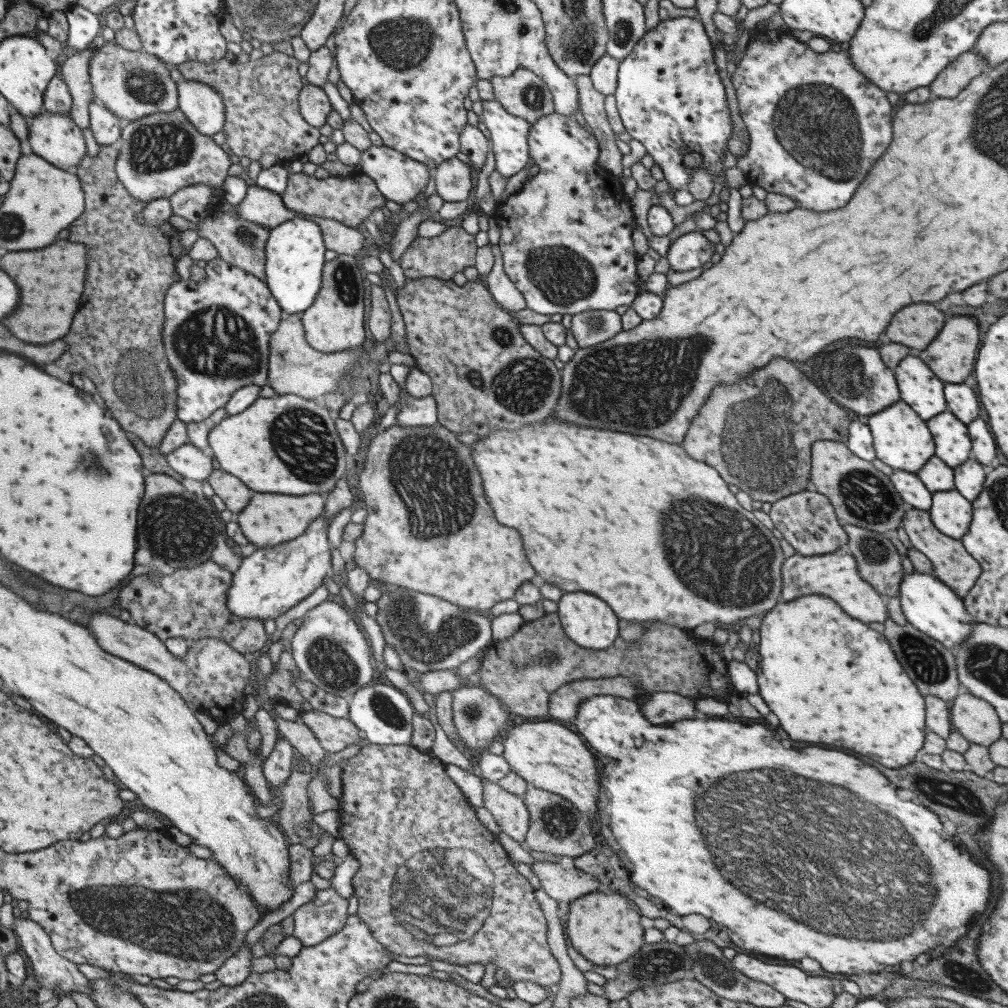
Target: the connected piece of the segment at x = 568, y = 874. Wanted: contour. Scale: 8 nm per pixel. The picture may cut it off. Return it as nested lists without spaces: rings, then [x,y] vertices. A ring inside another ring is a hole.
[[[533,860],[530,869],[538,880],[540,889],[557,902],[569,904],[587,892],[597,891],[597,881],[575,867],[565,869],[559,863]]]

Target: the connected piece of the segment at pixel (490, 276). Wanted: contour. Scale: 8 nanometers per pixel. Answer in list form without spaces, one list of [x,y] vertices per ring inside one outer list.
[[[489,243],[487,245],[492,248],[494,263],[491,270],[483,278],[482,283],[492,299],[505,311],[514,314],[518,310],[523,310],[526,308],[524,298],[502,269],[502,256],[498,245]]]

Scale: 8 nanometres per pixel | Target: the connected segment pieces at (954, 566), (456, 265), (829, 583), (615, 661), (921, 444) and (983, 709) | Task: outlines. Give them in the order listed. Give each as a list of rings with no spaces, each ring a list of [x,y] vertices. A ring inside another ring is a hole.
[[[907,508],[901,524],[903,525],[903,529],[905,529],[905,534],[907,534],[911,546],[931,562],[931,574],[937,577],[947,588],[953,590],[955,596],[959,596],[959,598],[965,597],[980,575],[981,567],[979,563],[975,562],[963,550],[961,542],[948,538],[935,529],[935,526],[931,523],[928,511]]]
[[[453,223],[437,236],[430,238],[415,237],[399,260],[405,278],[418,279],[433,277],[439,280],[449,280],[465,266],[474,266],[475,253],[478,246],[474,235],[463,230],[458,223]]]
[[[838,549],[819,556],[799,556],[795,553],[784,560],[780,566],[780,575],[783,600],[795,600],[807,594],[821,594],[836,602],[847,616],[866,625],[869,622],[882,623],[888,616],[886,603],[881,595],[858,575],[855,560],[843,550]]]
[[[544,613],[544,615],[531,622],[524,622],[506,640],[496,640],[487,644],[487,653],[483,656],[480,668],[475,675],[480,678],[480,687],[483,687],[491,696],[494,696],[504,707],[517,714],[532,720],[548,719],[548,700],[550,694],[562,684],[569,681],[587,680],[595,678],[611,678],[613,676],[625,676],[640,688],[643,695],[651,692],[672,692],[679,696],[699,699],[710,696],[717,700],[725,701],[727,692],[733,686],[727,676],[726,664],[717,650],[718,645],[708,640],[700,640],[692,633],[684,634],[685,629],[663,624],[662,622],[651,622],[644,625],[644,633],[638,645],[628,645],[621,637],[615,637],[610,647],[603,650],[592,651],[588,648],[578,647],[569,640],[560,625],[556,613]],[[641,646],[655,650],[655,656],[649,656]]]
[[[901,399],[869,416],[867,426],[877,460],[893,470],[916,473],[934,455],[934,442],[926,421],[921,420]]]
[[[971,693],[957,695],[949,703],[951,730],[964,736],[970,743],[988,747],[993,741],[1001,738],[1000,722],[995,709],[986,700]]]

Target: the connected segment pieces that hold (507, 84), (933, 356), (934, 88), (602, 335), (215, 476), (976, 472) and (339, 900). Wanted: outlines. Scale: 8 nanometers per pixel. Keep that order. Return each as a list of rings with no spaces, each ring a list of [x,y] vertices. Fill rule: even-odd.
[[[517,68],[510,76],[489,80],[494,99],[505,112],[529,125],[553,113],[553,99],[545,83],[527,68]]]
[[[965,316],[951,317],[945,321],[938,335],[925,347],[925,350],[914,352],[919,360],[926,364],[931,372],[943,383],[959,384],[973,370],[978,350],[977,324]]]
[[[969,50],[959,54],[956,60],[947,64],[931,84],[929,90],[933,97],[953,98],[967,86],[975,76],[979,76],[987,70],[988,63],[979,58],[977,52]]]
[[[613,310],[578,312],[571,317],[570,330],[578,348],[587,348],[616,336],[622,330],[620,315]]]
[[[212,469],[207,478],[214,494],[224,502],[226,509],[232,514],[239,514],[249,498],[255,494],[247,486],[243,486],[235,476],[223,472],[221,469]]]
[[[970,456],[959,466],[952,468],[952,471],[954,489],[969,502],[975,500],[984,483],[985,472],[983,472],[983,465]]]
[[[333,887],[315,891],[315,896],[296,908],[293,915],[293,936],[302,942],[302,948],[316,945],[333,936],[345,924],[347,899]]]

